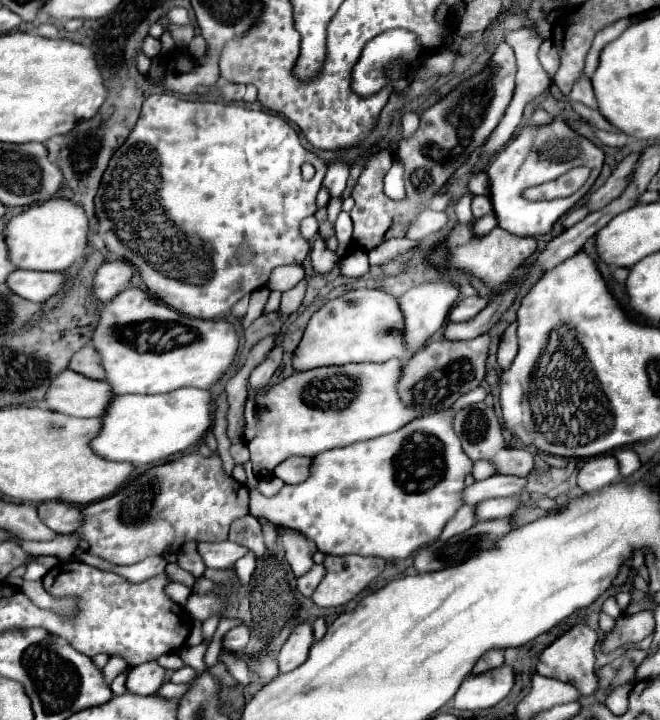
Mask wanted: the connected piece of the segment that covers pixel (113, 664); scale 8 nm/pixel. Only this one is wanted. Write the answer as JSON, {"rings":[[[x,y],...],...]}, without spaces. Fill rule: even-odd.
{"rings":[[[112,656],[110,660],[108,660],[108,664],[102,668],[102,672],[104,672],[104,678],[106,678],[106,682],[110,684],[112,680],[114,680],[114,676],[118,676],[120,672],[124,672],[128,668],[128,664],[126,664],[126,660],[122,660],[122,658],[118,658],[118,656]]]}

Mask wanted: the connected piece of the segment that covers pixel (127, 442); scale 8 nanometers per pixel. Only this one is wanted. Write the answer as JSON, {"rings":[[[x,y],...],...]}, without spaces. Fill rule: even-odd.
{"rings":[[[180,388],[158,396],[116,396],[102,416],[104,426],[92,440],[92,450],[104,460],[150,464],[198,444],[212,428],[212,396],[200,388]]]}

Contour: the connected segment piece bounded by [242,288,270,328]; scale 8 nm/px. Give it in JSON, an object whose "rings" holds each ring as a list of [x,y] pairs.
{"rings":[[[260,288],[258,292],[254,292],[252,294],[252,298],[250,298],[250,306],[248,306],[248,312],[246,312],[246,316],[244,316],[244,328],[248,328],[260,314],[262,314],[262,310],[264,310],[264,304],[266,304],[266,300],[268,300],[268,294],[270,294],[270,290],[268,288]]]}

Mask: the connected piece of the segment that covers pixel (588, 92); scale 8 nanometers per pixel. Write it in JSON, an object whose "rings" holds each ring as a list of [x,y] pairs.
{"rings":[[[582,76],[582,78],[574,84],[574,88],[572,88],[572,92],[568,94],[568,98],[574,100],[574,102],[580,102],[580,104],[592,108],[592,110],[598,110],[598,104],[596,104],[596,96],[594,96],[592,84],[590,84],[590,80],[588,80],[586,76]]]}

